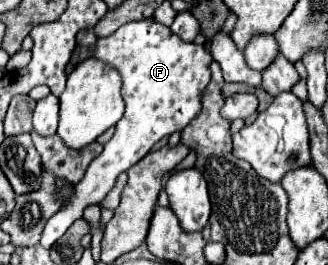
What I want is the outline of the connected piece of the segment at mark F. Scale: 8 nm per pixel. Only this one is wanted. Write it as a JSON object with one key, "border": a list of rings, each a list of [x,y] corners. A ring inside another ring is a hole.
{"border":[[[154,19],[132,21],[116,29],[108,37],[100,37],[92,49],[92,57],[110,63],[122,75],[122,97],[126,101],[126,113],[116,123],[114,137],[104,145],[104,151],[90,163],[86,175],[74,185],[72,199],[48,219],[40,245],[54,245],[68,227],[82,217],[84,209],[92,203],[100,203],[114,187],[120,173],[136,165],[154,143],[162,137],[182,131],[200,113],[200,95],[210,83],[212,57],[204,45],[186,43],[174,35],[168,27]]]}

